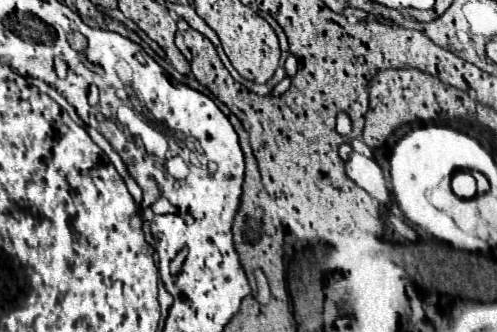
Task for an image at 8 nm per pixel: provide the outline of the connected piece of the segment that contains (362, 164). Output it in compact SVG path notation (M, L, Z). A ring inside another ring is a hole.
M354 154L346 162L346 174L350 180L354 180L360 188L364 188L378 202L382 202L382 204L390 202L390 192L386 188L382 168L374 160L370 160L362 154Z

